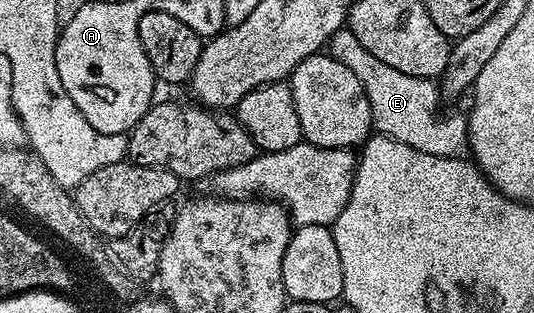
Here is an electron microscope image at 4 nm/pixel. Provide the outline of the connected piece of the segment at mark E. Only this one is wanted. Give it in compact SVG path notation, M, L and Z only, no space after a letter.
M348 27L337 29L332 34L328 52L344 63L344 67L348 67L356 79L360 79L364 95L368 95L370 124L381 136L408 143L408 147L416 147L416 151L424 151L428 155L462 157L467 152L470 140L467 114L442 113L444 97L431 78L404 75L404 71L388 67L388 63L376 59L372 51L364 51L360 39L356 39Z

